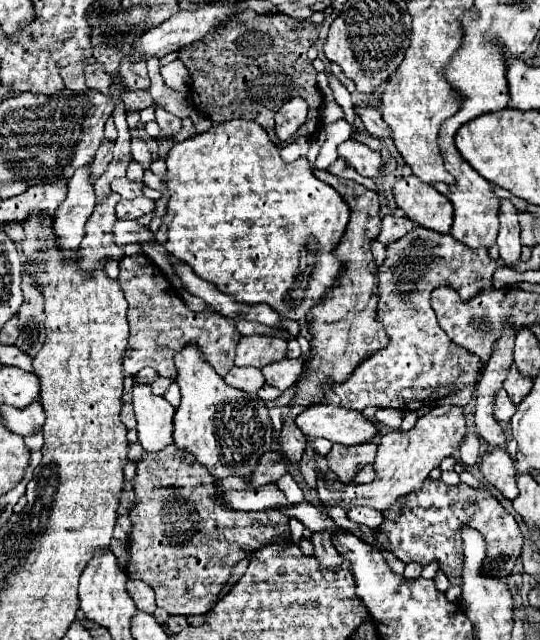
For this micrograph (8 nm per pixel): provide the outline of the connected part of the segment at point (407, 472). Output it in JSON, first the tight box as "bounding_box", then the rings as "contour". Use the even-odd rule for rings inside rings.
{"bounding_box":[318,405,466,513],"contour":[[[438,405],[438,407],[430,409],[426,415],[422,415],[414,429],[390,431],[380,437],[378,455],[372,463],[372,467],[376,471],[376,477],[372,483],[344,485],[340,481],[336,481],[336,483],[328,483],[326,479],[318,481],[320,505],[338,505],[338,507],[344,507],[346,511],[356,505],[364,505],[364,507],[372,507],[382,513],[382,511],[390,509],[400,497],[420,491],[428,473],[434,467],[438,467],[444,457],[450,457],[460,447],[460,443],[464,441],[464,435],[466,435],[466,425],[464,425],[462,409],[452,407],[452,411],[448,411],[448,405]]]}

